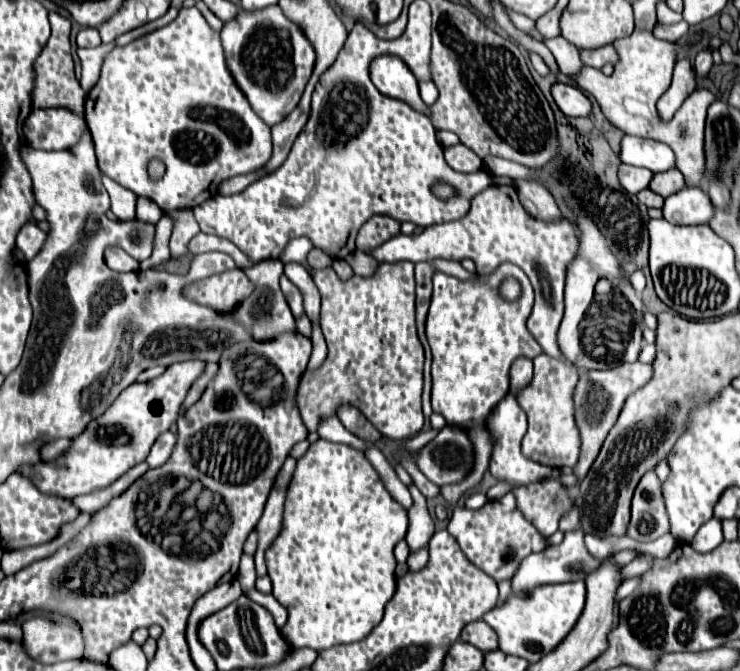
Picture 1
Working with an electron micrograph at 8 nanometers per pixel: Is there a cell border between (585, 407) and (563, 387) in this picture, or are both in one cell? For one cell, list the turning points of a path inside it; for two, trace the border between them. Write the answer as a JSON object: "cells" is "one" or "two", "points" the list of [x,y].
{"cells":"two","points":[[573,467],[578,463],[581,454],[581,436],[579,435],[579,428],[575,417],[574,404],[574,392],[579,380],[580,370]]}

